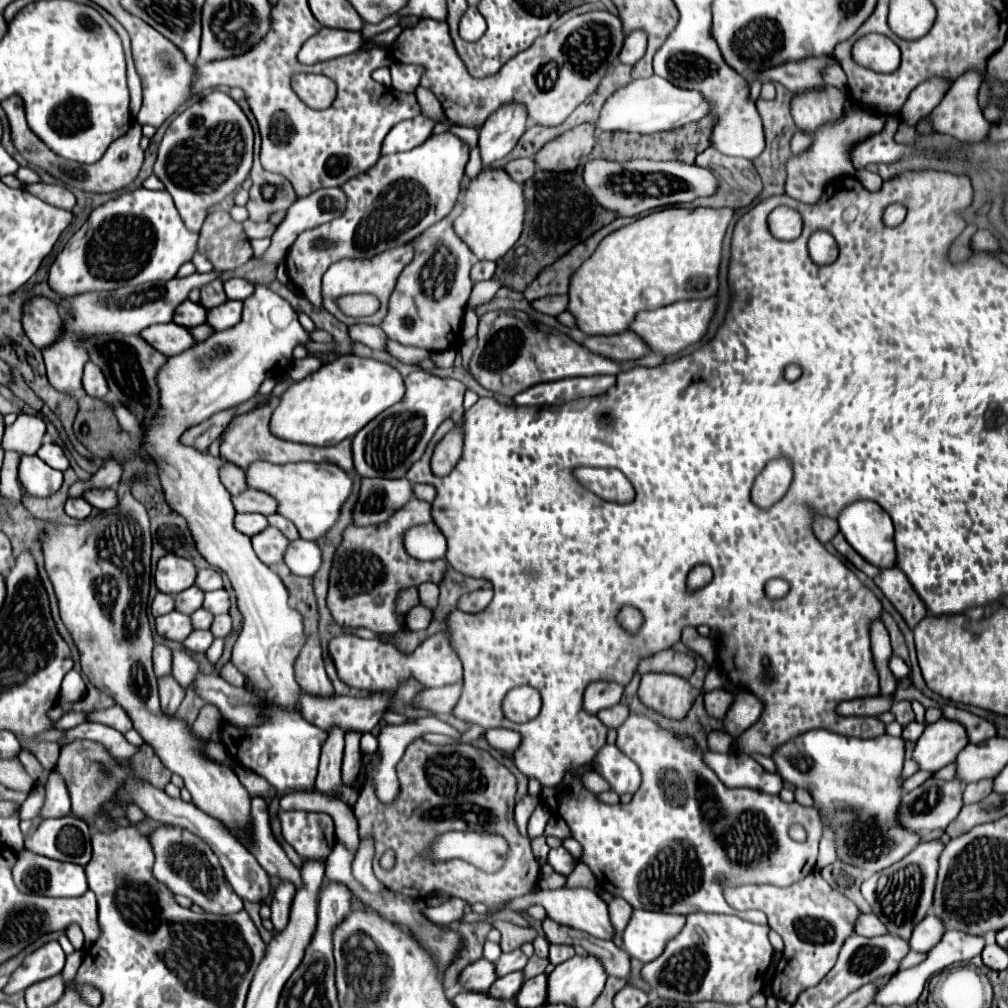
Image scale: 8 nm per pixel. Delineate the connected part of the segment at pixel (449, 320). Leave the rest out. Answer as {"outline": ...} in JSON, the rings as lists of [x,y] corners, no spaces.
{"outline":[[[450,216],[440,220],[440,224],[430,226],[412,244],[416,248],[416,256],[402,270],[390,296],[388,314],[380,328],[390,340],[402,346],[424,348],[428,352],[444,352],[454,348],[460,340],[464,306],[472,290],[470,268],[476,258],[472,250],[460,240],[460,236],[456,236]]]}

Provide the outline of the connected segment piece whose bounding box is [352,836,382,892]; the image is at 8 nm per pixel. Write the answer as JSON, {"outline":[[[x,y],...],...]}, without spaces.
{"outline":[[[366,836],[360,840],[352,868],[354,868],[354,876],[358,882],[362,882],[368,890],[378,892],[382,888],[382,884],[372,874],[372,858],[374,858],[374,840],[372,840],[372,836]]]}

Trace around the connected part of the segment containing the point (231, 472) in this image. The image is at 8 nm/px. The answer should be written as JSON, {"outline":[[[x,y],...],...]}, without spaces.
{"outline":[[[226,464],[226,466],[222,468],[222,476],[220,476],[220,478],[222,478],[226,490],[228,490],[232,496],[238,496],[240,492],[244,492],[244,490],[248,488],[248,484],[246,484],[246,472],[240,470],[240,468],[234,466],[234,464]]]}

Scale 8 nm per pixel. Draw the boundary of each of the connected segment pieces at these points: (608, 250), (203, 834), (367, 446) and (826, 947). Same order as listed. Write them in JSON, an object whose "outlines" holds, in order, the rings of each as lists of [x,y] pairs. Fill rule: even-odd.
{"outlines":[[[[666,208],[608,234],[570,280],[568,312],[576,318],[578,328],[588,336],[616,334],[628,330],[636,314],[642,310],[654,310],[680,300],[714,296],[718,292],[722,242],[732,218],[732,208]]],[[[134,778],[128,780],[128,784],[124,786],[124,792],[120,796],[120,800],[132,800],[136,806],[140,806],[152,820],[158,820],[162,824],[168,826],[176,826],[176,828],[184,828],[190,830],[192,834],[200,836],[210,848],[212,852],[216,852],[220,866],[224,868],[226,880],[230,882],[230,886],[234,888],[234,892],[240,898],[252,900],[252,902],[260,902],[264,896],[270,894],[270,886],[268,886],[268,874],[264,872],[264,868],[256,862],[256,858],[228,832],[228,828],[224,828],[224,824],[220,824],[220,820],[208,816],[206,812],[202,812],[200,808],[196,808],[192,802],[184,802],[184,800],[174,800],[170,798],[164,790],[158,790],[150,784],[142,784],[136,782]]],[[[414,370],[404,382],[406,392],[402,402],[384,410],[376,420],[370,420],[370,424],[352,438],[354,468],[362,478],[404,478],[408,468],[424,454],[438,426],[446,418],[452,418],[454,422],[460,422],[462,418],[462,396],[466,392],[462,382],[440,378],[426,370]]],[[[810,872],[804,880],[790,884],[788,888],[776,888],[772,884],[746,884],[736,888],[724,888],[724,898],[732,908],[746,906],[762,910],[768,916],[768,926],[784,940],[784,954],[778,962],[772,992],[776,998],[794,1004],[798,994],[810,986],[816,986],[828,970],[834,966],[842,942],[852,934],[858,918],[858,908],[840,892],[832,890],[820,872]]]]}

